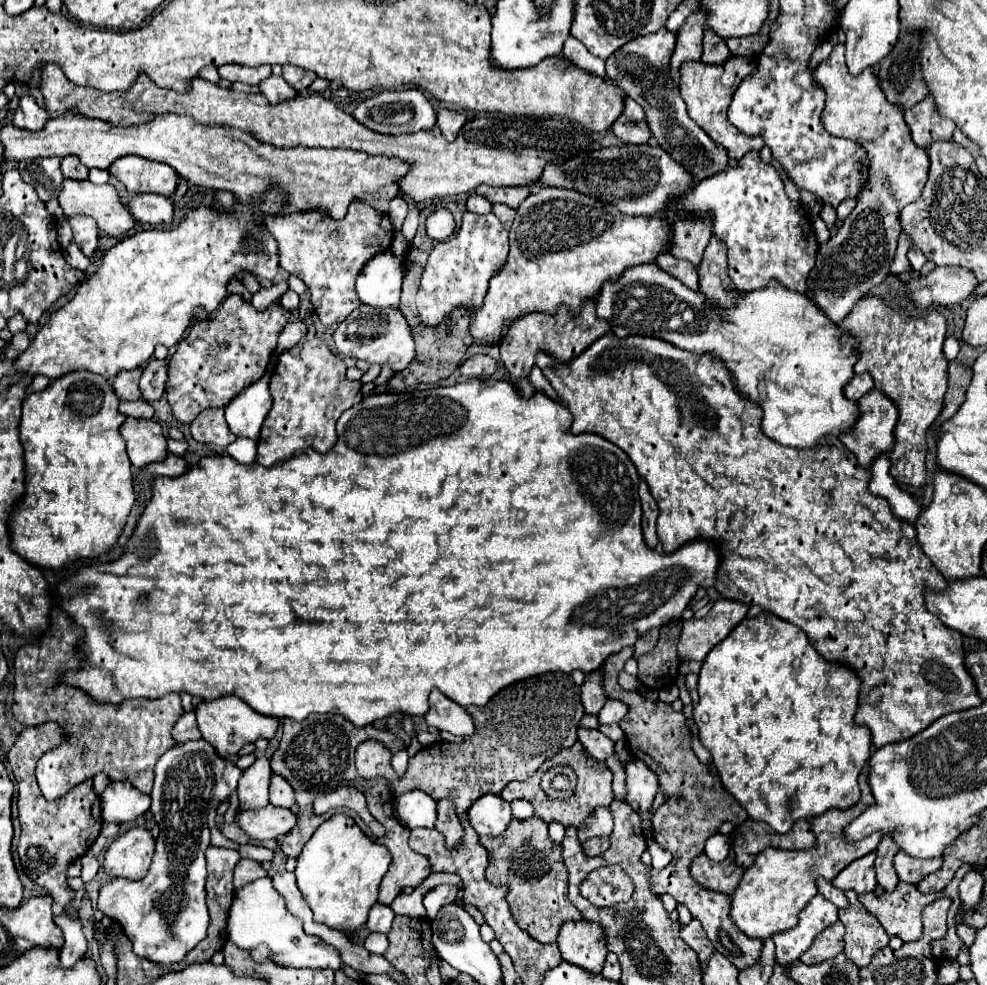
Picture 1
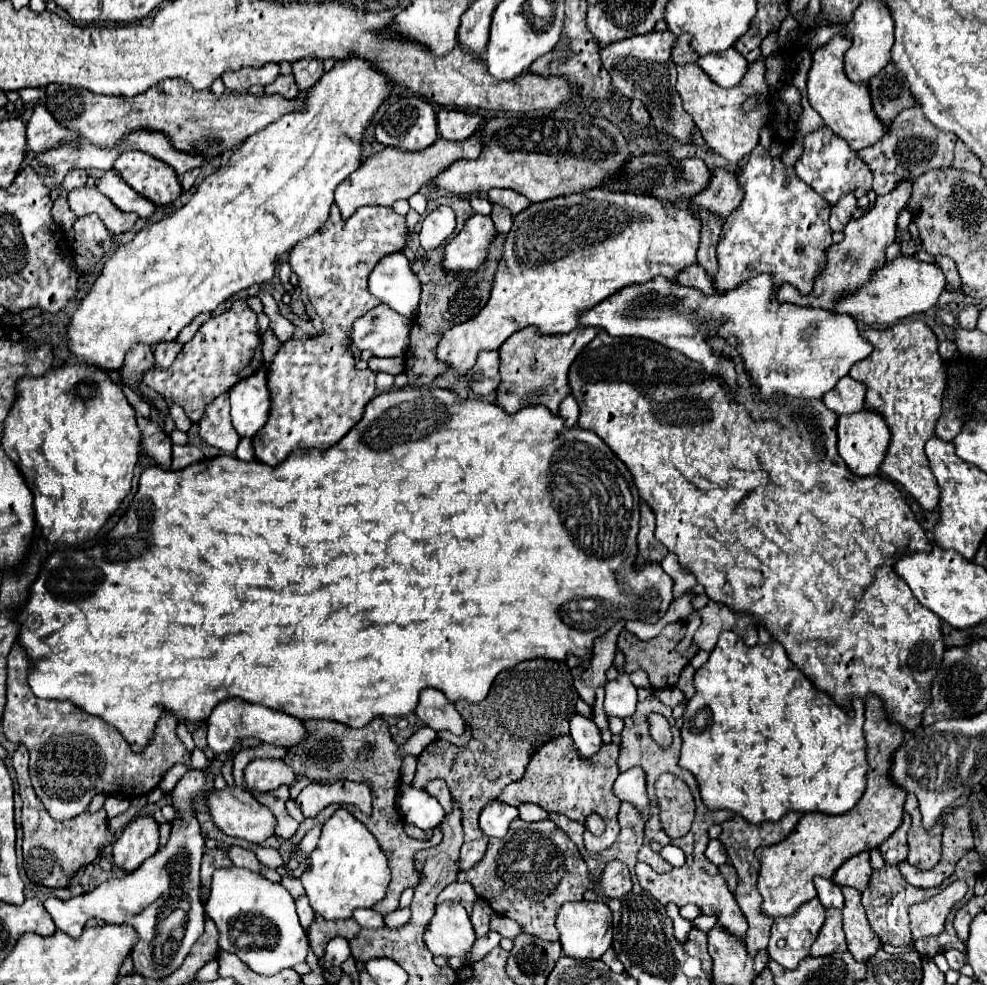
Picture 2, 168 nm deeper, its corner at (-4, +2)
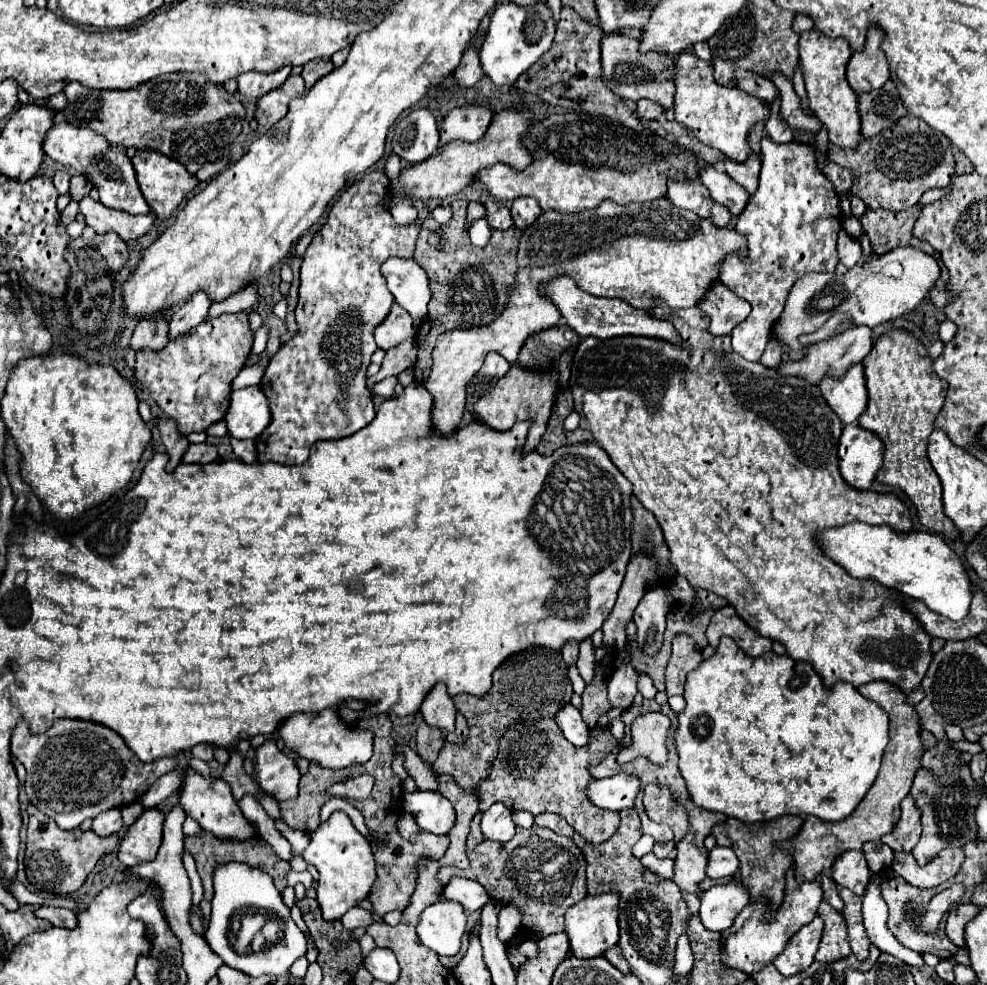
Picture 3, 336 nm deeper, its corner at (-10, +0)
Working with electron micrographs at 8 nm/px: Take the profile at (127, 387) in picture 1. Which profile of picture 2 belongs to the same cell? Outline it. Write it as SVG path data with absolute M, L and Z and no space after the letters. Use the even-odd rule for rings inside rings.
M136 345L136 349L132 349L132 353L128 353L128 357L124 359L124 367L120 373L136 389L136 381L142 381L142 373L146 369L150 369L152 365L154 365L152 347L150 345Z

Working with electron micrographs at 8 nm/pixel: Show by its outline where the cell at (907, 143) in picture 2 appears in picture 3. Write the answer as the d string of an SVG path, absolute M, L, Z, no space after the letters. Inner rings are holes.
M906 115L890 127L890 131L882 131L874 139L864 139L856 149L842 149L828 145L828 157L854 171L858 179L854 187L854 195L858 195L868 209L888 209L902 211L914 207L924 191L934 187L946 187L954 177L954 153L952 143L946 135L928 127L922 119L914 115Z

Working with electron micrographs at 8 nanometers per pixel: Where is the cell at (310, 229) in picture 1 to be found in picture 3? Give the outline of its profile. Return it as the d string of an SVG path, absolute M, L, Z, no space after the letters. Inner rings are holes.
M374 171L370 175L366 175L364 179L356 181L354 185L350 185L340 197L338 201L330 207L328 211L328 219L324 223L324 227L314 235L312 243L308 245L304 259L302 259L302 271L300 271L300 299L298 299L298 307L296 307L296 321L298 321L298 333L282 345L282 349L270 359L270 365L264 371L264 377L260 381L262 391L266 393L268 401L270 401L270 409L272 409L272 421L266 427L266 431L262 431L262 435L256 439L256 449L258 449L258 461L266 463L266 461L276 461L282 465L300 465L308 459L308 451L316 441L330 441L330 439L342 439L348 435L354 435L356 431L360 431L362 427L366 427L374 417L376 417L376 409L372 403L372 393L368 391L366 385L366 367L370 365L370 355L376 351L376 341L374 341L374 327L378 323L382 323L382 319L390 313L390 307L394 303L394 297L390 295L390 291L386 291L386 285L382 283L382 275L380 275L380 265L388 259L388 257L412 257L414 253L414 245L420 233L420 225L398 225L390 211L384 207L384 187L388 187L388 177L384 175L384 171Z

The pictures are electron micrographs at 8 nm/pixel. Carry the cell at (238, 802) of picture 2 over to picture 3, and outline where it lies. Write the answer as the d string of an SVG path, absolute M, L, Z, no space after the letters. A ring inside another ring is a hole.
M190 767L182 793L180 793L180 805L188 815L192 815L200 823L202 829L212 831L214 835L218 835L222 839L246 841L246 839L252 839L258 835L256 825L244 817L238 801L232 797L230 785L224 779L206 779Z

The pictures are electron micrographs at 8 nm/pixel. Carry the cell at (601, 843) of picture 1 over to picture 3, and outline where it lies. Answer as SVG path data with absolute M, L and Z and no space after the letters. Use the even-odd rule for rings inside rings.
M546 717L538 723L516 723L506 735L500 739L500 755L490 769L486 781L480 787L480 807L486 809L492 803L504 803L510 811L530 811L534 815L550 811L562 815L568 825L574 827L588 843L604 843L610 839L618 825L620 813L610 809L596 807L588 795L586 787L594 779L590 775L590 765L598 765L610 753L618 751L620 745L612 737L610 731L592 729L588 751L586 747L578 749L566 741L556 721Z

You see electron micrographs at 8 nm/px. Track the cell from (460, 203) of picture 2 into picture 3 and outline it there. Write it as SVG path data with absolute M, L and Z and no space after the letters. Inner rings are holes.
M456 199L450 203L454 219L446 225L438 225L434 219L426 219L422 223L422 231L416 243L414 259L428 273L432 299L428 303L428 319L422 323L416 343L418 343L418 361L414 365L416 383L426 383L430 375L430 355L434 349L434 341L448 329L470 329L476 325L486 325L494 321L502 313L502 307L508 299L508 287L514 283L516 273L516 249L520 239L520 229L510 227L508 231L492 229L492 237L486 247L472 245L466 231L466 207L468 203ZM430 231L442 231L446 241L434 249L428 245L426 235Z

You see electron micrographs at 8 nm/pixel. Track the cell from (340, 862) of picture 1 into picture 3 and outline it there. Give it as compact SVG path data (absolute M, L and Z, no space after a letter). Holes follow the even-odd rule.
M334 811L326 823L320 823L320 827L310 833L310 845L304 857L318 869L320 879L316 887L316 899L326 921L342 919L348 909L368 899L370 889L376 881L374 855L370 849L370 841L352 825L350 817L344 811Z

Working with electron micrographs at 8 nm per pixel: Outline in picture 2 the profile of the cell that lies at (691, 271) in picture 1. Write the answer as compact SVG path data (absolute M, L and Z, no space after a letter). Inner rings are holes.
M690 265L686 267L680 275L678 275L678 283L692 287L696 291L700 291L702 295L714 295L716 289L712 285L712 279L704 273L704 269L700 269L700 265Z

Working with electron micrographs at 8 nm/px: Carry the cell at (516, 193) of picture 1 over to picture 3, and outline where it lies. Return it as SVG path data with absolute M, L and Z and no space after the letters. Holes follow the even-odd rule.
M520 197L520 199L514 199L512 205L510 205L510 211L512 211L514 225L516 225L518 229L528 227L528 225L534 223L534 219L542 213L542 209L538 207L538 201L532 199L532 197Z

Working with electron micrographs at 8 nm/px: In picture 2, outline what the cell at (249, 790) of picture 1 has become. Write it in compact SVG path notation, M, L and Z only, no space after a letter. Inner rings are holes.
M254 759L244 769L246 787L252 791L272 791L280 785L292 785L296 773L280 759Z

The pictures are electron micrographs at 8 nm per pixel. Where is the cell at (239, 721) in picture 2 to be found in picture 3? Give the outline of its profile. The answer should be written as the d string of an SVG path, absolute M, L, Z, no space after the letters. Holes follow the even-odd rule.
M330 709L322 713L296 713L278 727L278 735L286 743L286 747L298 757L316 761L318 765L330 769L342 769L354 763L364 763L372 755L370 733L350 729L350 725L342 723L342 719L338 719L338 715L334 715L334 711Z

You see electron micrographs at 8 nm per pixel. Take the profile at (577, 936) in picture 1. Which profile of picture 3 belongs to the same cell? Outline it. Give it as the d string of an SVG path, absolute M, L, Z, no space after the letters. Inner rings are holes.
M606 893L596 897L586 897L566 911L566 933L570 939L570 949L574 957L590 959L600 957L606 949L618 943L618 895Z

